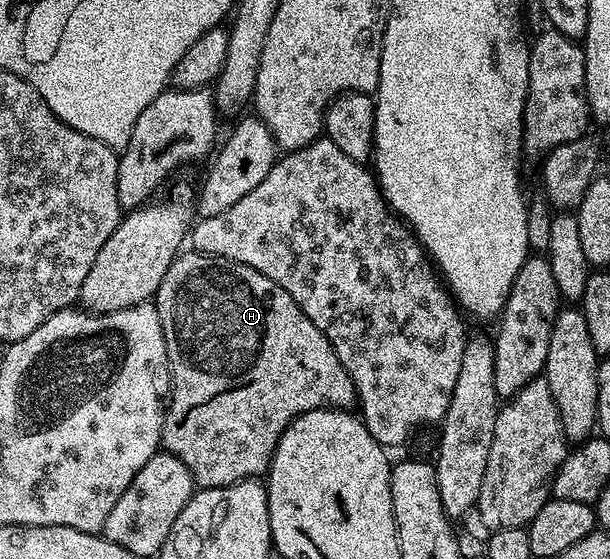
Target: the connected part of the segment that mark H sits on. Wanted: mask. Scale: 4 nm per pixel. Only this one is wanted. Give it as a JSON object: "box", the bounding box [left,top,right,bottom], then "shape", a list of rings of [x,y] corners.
{"box":[153,249,356,488],"shape":[[[194,249],[184,250],[175,256],[169,265],[165,277],[161,281],[158,293],[153,300],[157,313],[161,317],[161,329],[165,333],[165,345],[167,346],[167,359],[171,362],[171,397],[167,405],[167,414],[163,416],[163,437],[161,440],[162,450],[185,461],[189,473],[195,478],[196,484],[200,488],[204,487],[224,487],[233,485],[242,479],[259,479],[266,476],[271,469],[273,453],[277,449],[277,441],[281,437],[283,430],[288,427],[298,415],[304,415],[307,411],[321,409],[322,407],[333,407],[336,409],[351,409],[356,406],[355,386],[345,373],[337,353],[333,349],[331,342],[305,317],[305,313],[265,273],[257,269],[249,269],[249,265],[241,265],[232,259],[225,257],[213,257]]]}

